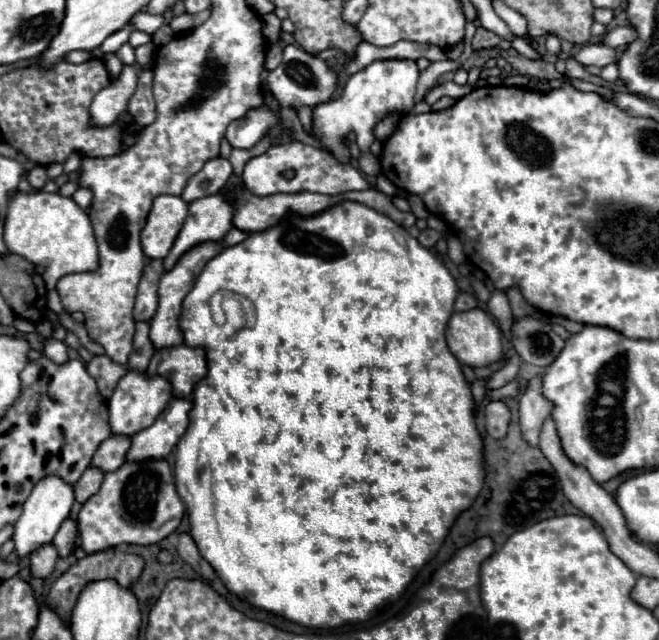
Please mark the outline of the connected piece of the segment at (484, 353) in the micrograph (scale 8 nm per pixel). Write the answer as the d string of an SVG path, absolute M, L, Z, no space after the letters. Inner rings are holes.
M479 308L455 312L447 324L447 346L453 356L471 368L483 368L501 360L501 332Z

